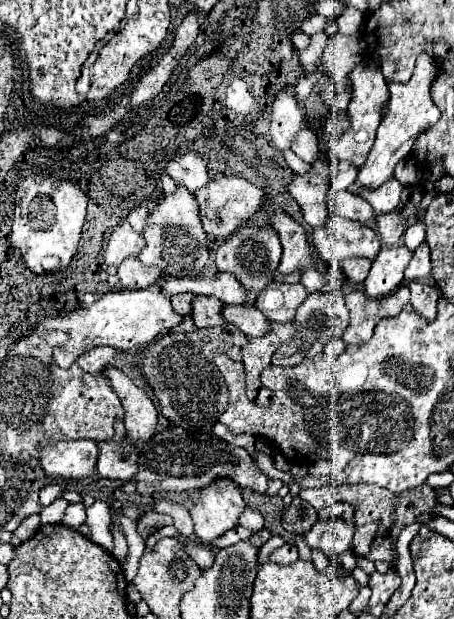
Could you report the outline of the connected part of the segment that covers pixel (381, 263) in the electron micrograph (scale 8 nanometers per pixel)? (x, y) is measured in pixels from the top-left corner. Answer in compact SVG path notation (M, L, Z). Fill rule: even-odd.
M404 245L382 247L364 281L366 293L370 297L382 297L396 291L402 285L404 269L410 263L410 257L412 253Z

